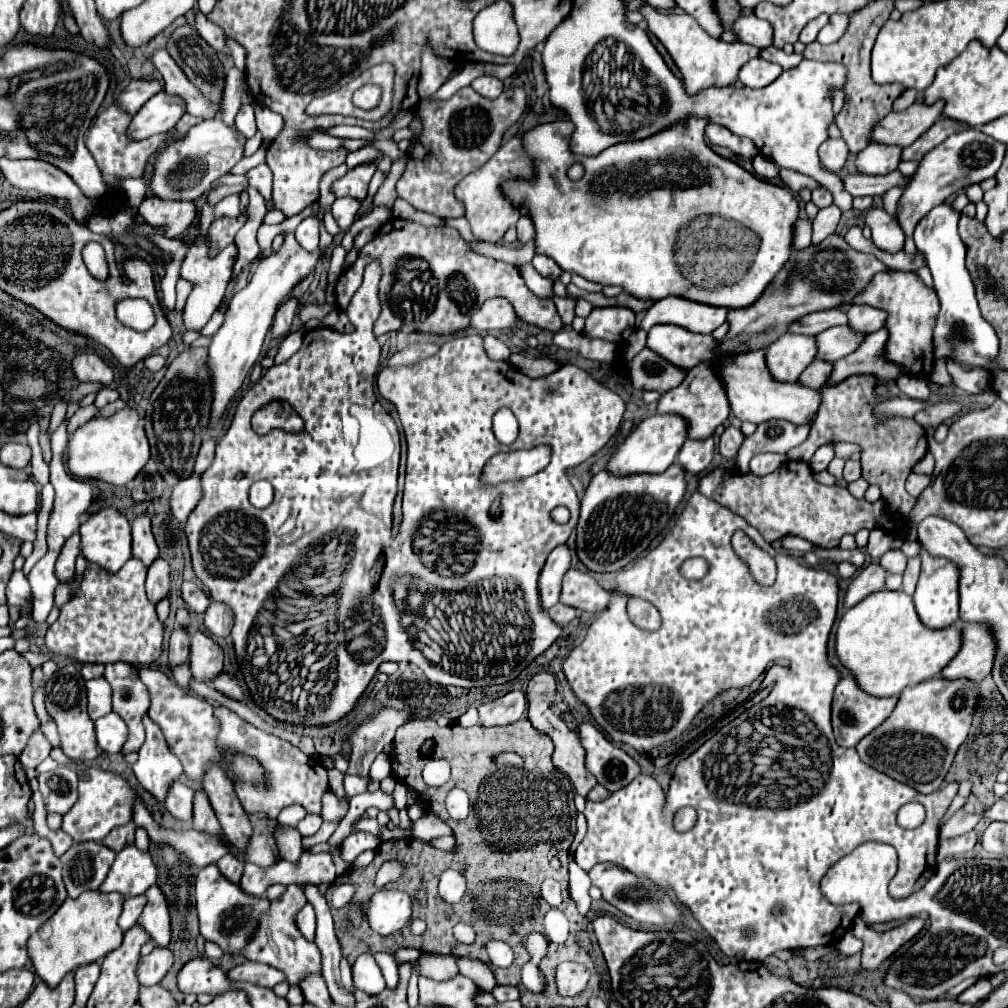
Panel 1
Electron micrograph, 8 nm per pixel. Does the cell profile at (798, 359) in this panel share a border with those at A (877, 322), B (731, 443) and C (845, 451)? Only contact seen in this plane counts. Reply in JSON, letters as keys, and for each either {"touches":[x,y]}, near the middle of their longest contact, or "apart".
{"A":"apart","B":"apart","C":"apart"}

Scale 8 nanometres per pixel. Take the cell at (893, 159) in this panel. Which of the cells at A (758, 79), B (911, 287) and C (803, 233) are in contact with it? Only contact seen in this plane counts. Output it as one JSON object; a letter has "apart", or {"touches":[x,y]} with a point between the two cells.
{"A":"apart","B":"apart","C":"apart"}

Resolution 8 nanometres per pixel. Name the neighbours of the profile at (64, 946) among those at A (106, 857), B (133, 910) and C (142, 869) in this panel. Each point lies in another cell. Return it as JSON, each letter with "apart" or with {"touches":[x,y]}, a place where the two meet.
{"A":{"touches":[83,893]},"B":{"touches":[119,916]},"C":{"touches":[111,892]}}

